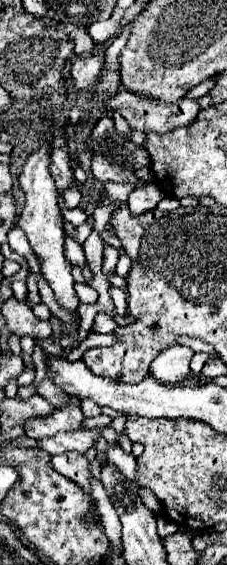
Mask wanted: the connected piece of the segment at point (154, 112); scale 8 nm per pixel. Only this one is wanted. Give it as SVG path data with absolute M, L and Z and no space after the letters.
M120 90L108 104L102 108L106 112L118 110L126 122L140 130L140 132L158 132L164 134L166 130L174 130L176 126L188 126L192 118L200 112L200 104L194 98L182 96L176 102L154 102L142 94Z

